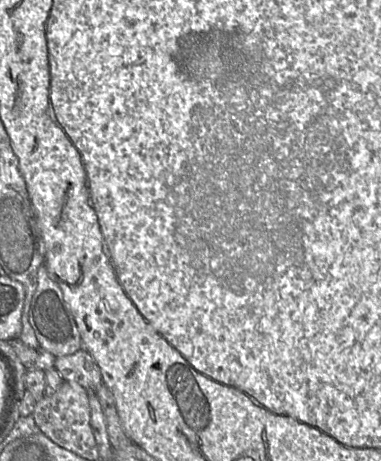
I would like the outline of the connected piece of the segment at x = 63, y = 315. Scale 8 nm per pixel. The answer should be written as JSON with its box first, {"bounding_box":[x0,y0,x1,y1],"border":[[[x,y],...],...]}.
{"bounding_box":[29,264,82,356],"border":[[[42,264],[38,270],[38,283],[30,305],[29,321],[40,347],[54,356],[70,355],[82,348],[77,323],[64,299],[60,286],[50,277],[45,264]]]}

